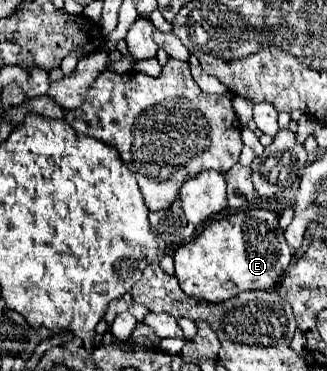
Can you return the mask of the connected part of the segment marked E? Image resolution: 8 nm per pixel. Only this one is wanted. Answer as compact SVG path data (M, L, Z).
M264 208L242 210L206 226L194 240L174 254L174 270L180 288L208 302L224 302L246 290L272 290L286 272L292 250L278 226L278 216Z

